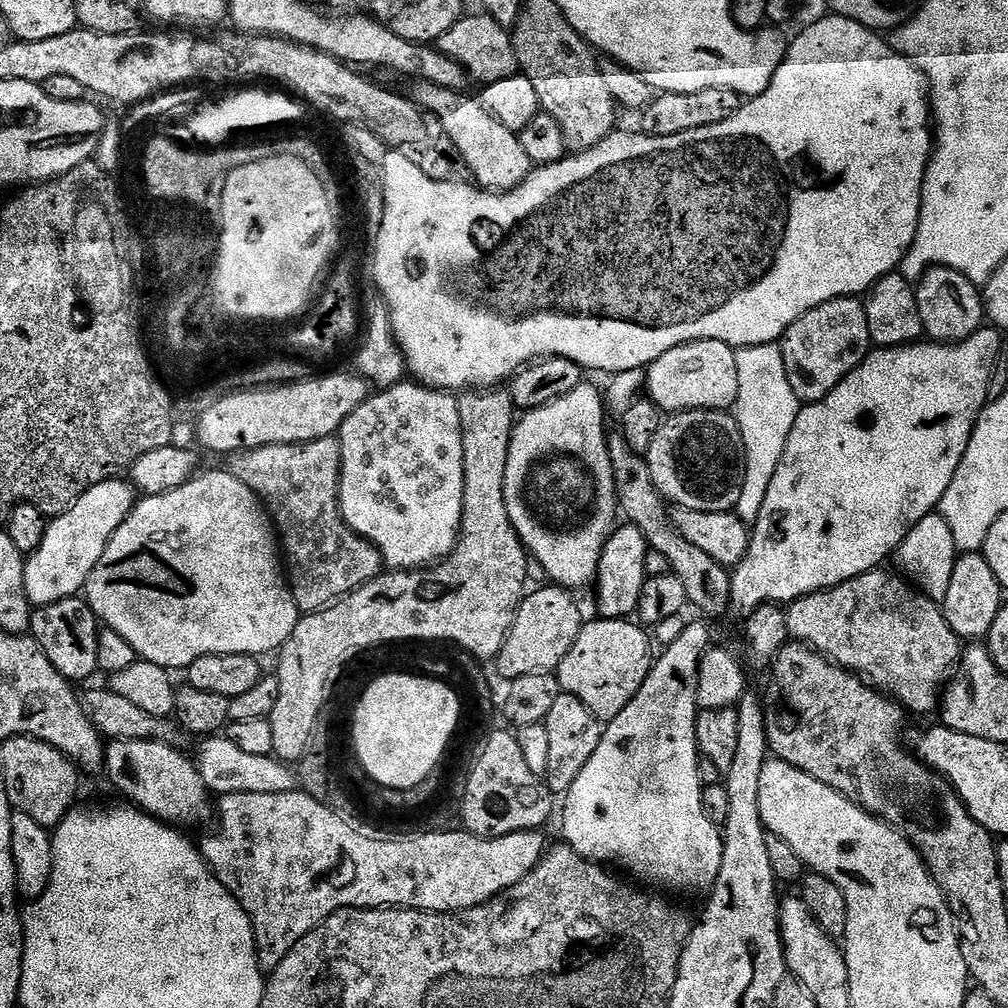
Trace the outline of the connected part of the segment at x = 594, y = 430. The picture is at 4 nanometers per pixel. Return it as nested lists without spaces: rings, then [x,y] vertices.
[[[591,382],[580,384],[570,394],[558,398],[541,408],[530,408],[523,413],[524,416],[515,421],[510,438],[510,448],[506,454],[506,470],[504,474],[504,497],[506,498],[506,514],[510,518],[512,528],[516,531],[516,537],[519,538],[524,546],[524,551],[528,553],[533,561],[540,563],[540,568],[549,576],[553,585],[577,590],[593,583],[598,570],[598,562],[602,554],[602,546],[607,542],[608,535],[618,520],[618,505],[616,503],[616,487],[614,486],[612,463],[608,453],[608,436],[604,432],[604,416],[606,417],[606,400]]]

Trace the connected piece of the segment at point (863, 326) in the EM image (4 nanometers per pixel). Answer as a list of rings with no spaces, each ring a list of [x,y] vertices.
[[[843,296],[822,302],[822,306],[814,306],[814,310],[802,314],[802,318],[794,321],[782,337],[786,370],[797,401],[821,400],[830,394],[846,374],[862,363],[872,347],[866,310],[859,299]]]

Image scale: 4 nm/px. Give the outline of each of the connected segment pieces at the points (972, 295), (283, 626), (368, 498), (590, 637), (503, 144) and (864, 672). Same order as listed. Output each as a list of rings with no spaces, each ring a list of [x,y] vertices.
[[[932,268],[915,285],[918,298],[918,314],[922,314],[922,326],[924,336],[929,341],[941,344],[957,344],[959,340],[965,340],[973,336],[985,323],[984,298],[981,289],[970,278],[958,274],[958,270],[949,268]]]
[[[231,471],[208,472],[197,474],[186,482],[178,490],[170,490],[161,496],[143,497],[133,507],[130,515],[118,526],[118,530],[110,538],[102,558],[94,566],[94,570],[88,575],[88,580],[82,589],[88,604],[92,607],[92,613],[103,627],[114,630],[130,646],[134,646],[137,657],[148,660],[151,664],[157,664],[169,670],[187,670],[190,662],[202,658],[206,654],[246,654],[257,658],[264,658],[267,652],[275,653],[283,648],[284,643],[294,634],[294,626],[302,615],[300,607],[294,602],[292,589],[288,586],[285,573],[282,571],[282,556],[278,551],[278,536],[274,531],[274,525],[260,499],[238,478],[234,478]]]
[[[401,382],[395,384],[392,388],[386,388],[377,391],[375,394],[369,395],[366,402],[362,402],[362,406],[358,406],[358,410],[354,410],[354,414],[350,414],[346,418],[346,422],[342,422],[338,439],[340,442],[340,491],[338,493],[338,503],[340,506],[340,517],[344,519],[345,524],[352,528],[363,540],[375,544],[377,551],[380,552],[380,559],[389,569],[392,570],[411,570],[413,568],[426,568],[441,560],[445,556],[451,554],[452,549],[456,547],[457,539],[460,535],[460,518],[464,513],[464,463],[462,462],[462,430],[460,429],[460,419],[458,418],[458,406],[456,405],[457,397],[451,391],[441,390],[439,388],[429,388],[419,382]]]
[[[589,619],[581,628],[578,638],[574,638],[574,646],[570,646],[570,654],[562,658],[554,675],[563,695],[578,698],[597,720],[607,722],[618,718],[638,690],[642,690],[642,682],[646,682],[654,663],[653,641],[650,636],[648,641],[644,633],[647,631],[631,619],[595,619]]]
[[[423,82],[417,85],[414,93],[417,105],[429,117],[437,116],[440,119],[443,135],[451,140],[455,155],[464,159],[465,166],[472,171],[471,179],[481,189],[489,192],[511,192],[528,177],[534,166],[522,150],[519,135],[502,126],[502,122],[491,116],[479,99],[472,97],[471,100],[468,94],[451,92],[442,86]]]
[[[873,570],[866,574],[858,574],[858,578],[850,578],[833,588],[825,588],[822,592],[815,592],[809,596],[802,596],[799,600],[792,601],[787,605],[786,615],[788,617],[788,634],[793,641],[806,644],[809,648],[820,653],[821,656],[827,657],[839,668],[844,668],[848,672],[853,672],[855,676],[867,682],[877,692],[890,694],[892,699],[904,709],[905,713],[912,714],[917,712],[918,715],[924,716],[927,712],[937,711],[938,705],[942,700],[942,689],[946,681],[951,677],[962,651],[962,641],[960,637],[950,630],[950,626],[944,617],[944,610],[941,605],[935,604],[930,597],[925,596],[923,592],[917,590],[907,579],[899,575],[891,576],[885,570]]]

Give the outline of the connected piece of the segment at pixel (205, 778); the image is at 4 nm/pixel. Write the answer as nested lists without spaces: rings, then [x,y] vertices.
[[[224,734],[201,739],[199,744],[200,749],[197,750],[196,756],[194,755],[196,770],[209,793],[215,794],[217,797],[230,794],[282,794],[297,791],[297,773],[285,761],[277,760],[275,755],[245,754],[239,746],[234,746],[234,742],[230,742],[227,735]]]

